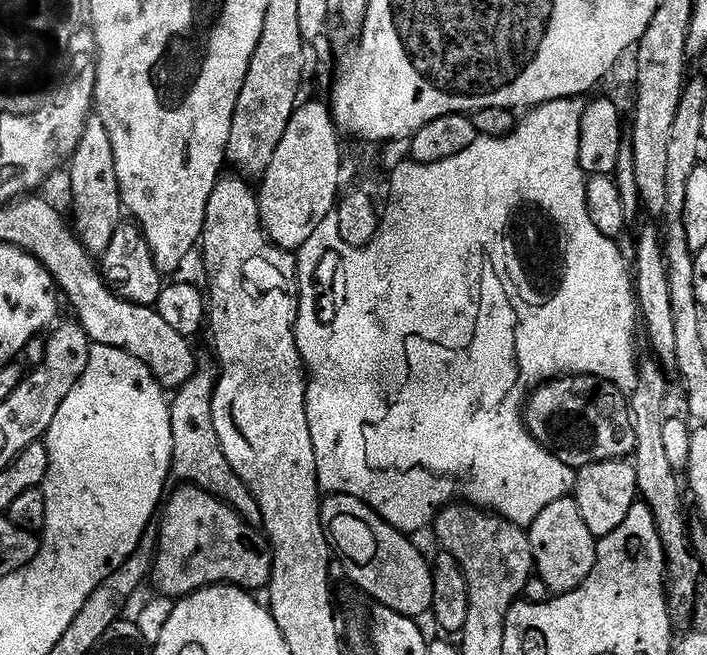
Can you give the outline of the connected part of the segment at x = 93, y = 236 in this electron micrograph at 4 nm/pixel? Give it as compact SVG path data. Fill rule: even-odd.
M93 116L86 122L85 132L69 163L72 168L70 186L76 206L76 230L84 246L83 251L93 258L103 257L111 249L117 229L130 212L124 207L118 157L114 154L109 132L100 117Z

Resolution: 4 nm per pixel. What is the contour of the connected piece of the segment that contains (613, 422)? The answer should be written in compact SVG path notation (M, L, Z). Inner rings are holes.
M561 376L559 380L550 380L540 385L524 405L524 425L551 456L577 470L598 462L623 460L636 451L634 412L625 393L608 380L600 380L597 376Z

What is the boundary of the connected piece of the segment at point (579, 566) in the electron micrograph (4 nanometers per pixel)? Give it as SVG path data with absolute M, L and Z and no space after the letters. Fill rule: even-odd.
M572 496L562 498L551 506L546 506L538 518L527 529L528 541L532 547L532 562L535 575L552 591L552 594L572 592L584 582L594 570L598 538L582 522L578 502Z

